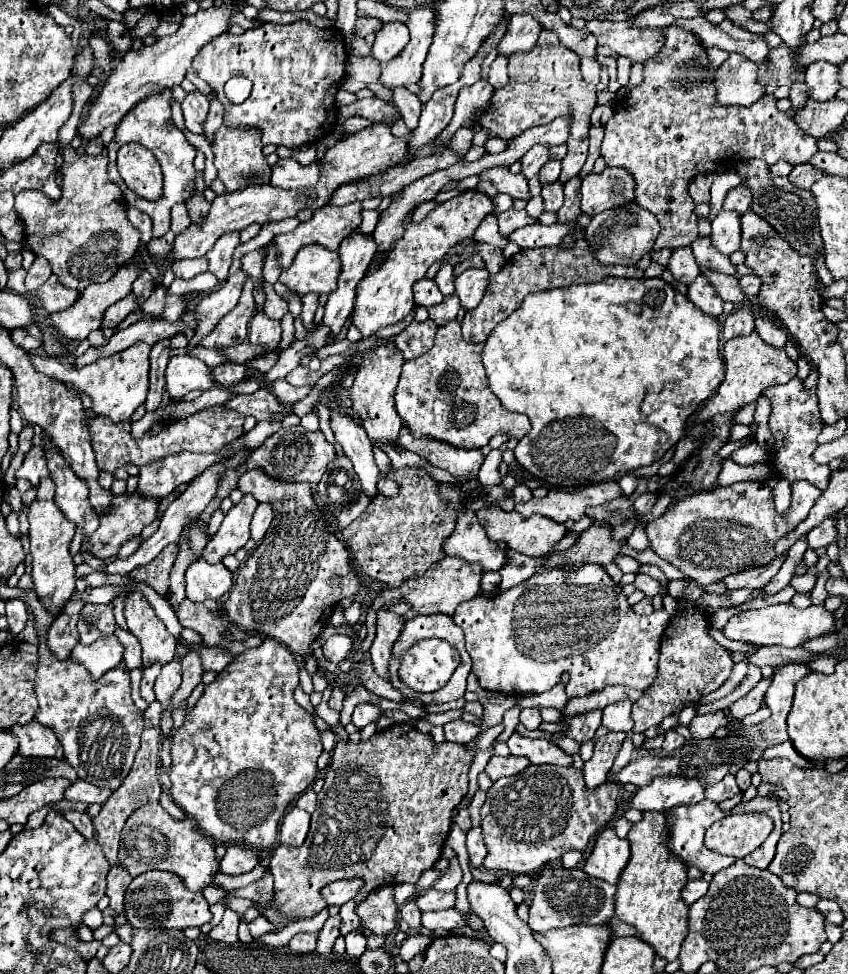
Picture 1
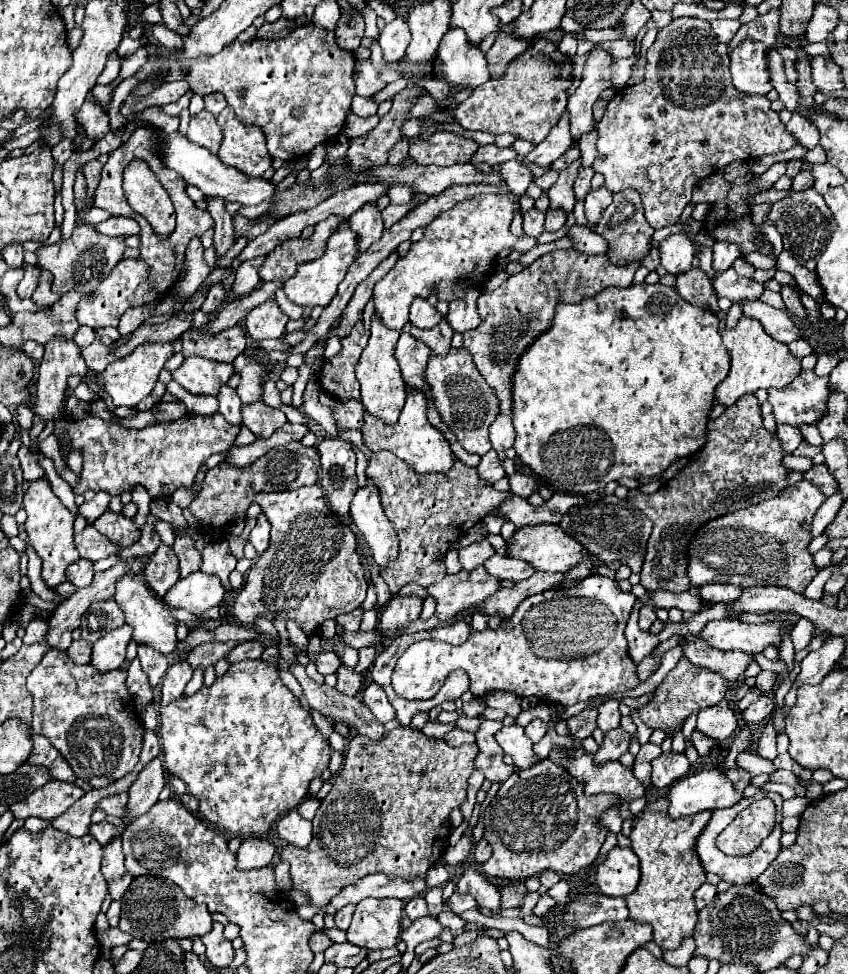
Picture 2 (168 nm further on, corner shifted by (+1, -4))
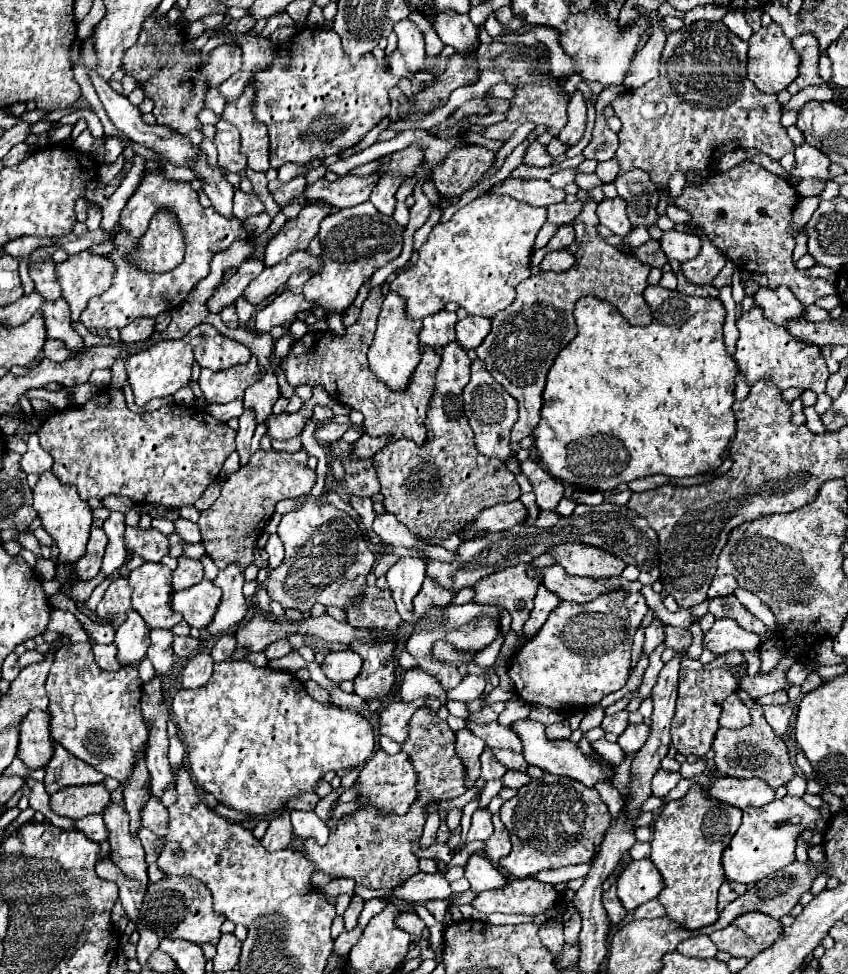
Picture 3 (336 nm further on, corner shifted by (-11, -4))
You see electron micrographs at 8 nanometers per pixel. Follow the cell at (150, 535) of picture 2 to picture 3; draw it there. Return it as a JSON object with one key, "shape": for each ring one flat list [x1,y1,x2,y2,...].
{"shape":[[172,533,170,537,168,537,168,541,170,541,170,557,174,557,174,559,178,559,178,557,182,557,182,551,184,551,184,539,178,535,178,533]]}

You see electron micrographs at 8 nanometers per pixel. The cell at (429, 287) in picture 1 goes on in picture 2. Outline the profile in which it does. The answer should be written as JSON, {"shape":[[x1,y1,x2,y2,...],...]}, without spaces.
{"shape":[[416,297,416,299,412,301,410,321,412,321,416,327,420,327,420,329,430,329,430,327,438,325,440,319,442,319,442,313,440,313,434,305,430,305,428,299]]}

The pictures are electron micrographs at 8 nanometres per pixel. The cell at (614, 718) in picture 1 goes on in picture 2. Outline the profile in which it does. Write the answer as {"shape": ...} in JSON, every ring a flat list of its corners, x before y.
{"shape":[[612,699,612,701,606,701,598,707,598,727,606,733,606,731,612,731,616,727,620,727,620,719,622,719,622,713,620,713,620,701]]}

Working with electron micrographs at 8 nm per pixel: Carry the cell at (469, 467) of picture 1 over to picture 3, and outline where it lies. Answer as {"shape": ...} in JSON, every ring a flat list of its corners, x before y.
{"shape":[[372,287,368,299,362,305,360,319,352,327,348,327,344,335,336,335,332,331,316,331,316,333,306,333,302,339,294,341,288,355,282,359,282,369,286,373,286,381,292,387,320,385,338,403,344,403,350,409,364,413,366,417,364,427,370,437,390,435,392,441,412,439,414,443,422,445,426,441,424,415,426,415,428,401,434,393,434,377,440,365,440,357,430,347,424,349,422,361,412,373,412,383,408,383,404,391,388,391,388,387,384,387,384,383,380,383,380,379,372,375,367,359,369,347,374,339,382,299,384,299,382,287]]}

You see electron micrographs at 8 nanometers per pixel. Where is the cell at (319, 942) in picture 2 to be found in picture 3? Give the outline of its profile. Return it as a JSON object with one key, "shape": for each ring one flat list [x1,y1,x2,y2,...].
{"shape":[[356,927,356,929,352,929,352,931,344,931,344,933,334,941,334,955,338,955,338,957,348,955,348,951,358,943,360,935,362,935,362,927]]}

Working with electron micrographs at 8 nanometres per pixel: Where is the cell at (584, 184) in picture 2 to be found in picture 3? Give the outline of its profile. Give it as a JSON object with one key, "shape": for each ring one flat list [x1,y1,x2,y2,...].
{"shape":[[610,159,610,161,604,161,604,163,598,163,598,169,596,169,596,175,604,181,604,183,610,183,616,179,620,171,620,165,616,163,616,159]]}

